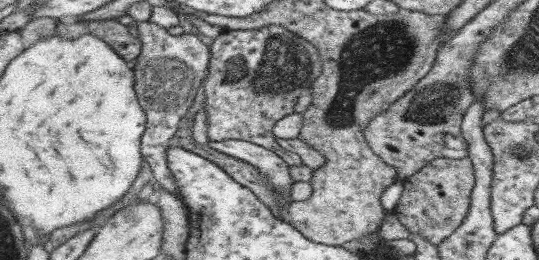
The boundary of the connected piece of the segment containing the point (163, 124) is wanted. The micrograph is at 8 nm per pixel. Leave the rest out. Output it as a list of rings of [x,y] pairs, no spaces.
[[[137,21],[138,37],[142,40],[143,50],[133,64],[138,94],[141,96],[142,109],[148,114],[149,122],[142,138],[143,155],[150,170],[167,190],[184,202],[175,177],[168,167],[168,150],[173,136],[180,129],[180,122],[187,116],[189,106],[195,102],[197,90],[207,78],[212,61],[212,50],[195,31],[173,36],[168,28],[153,21]]]

